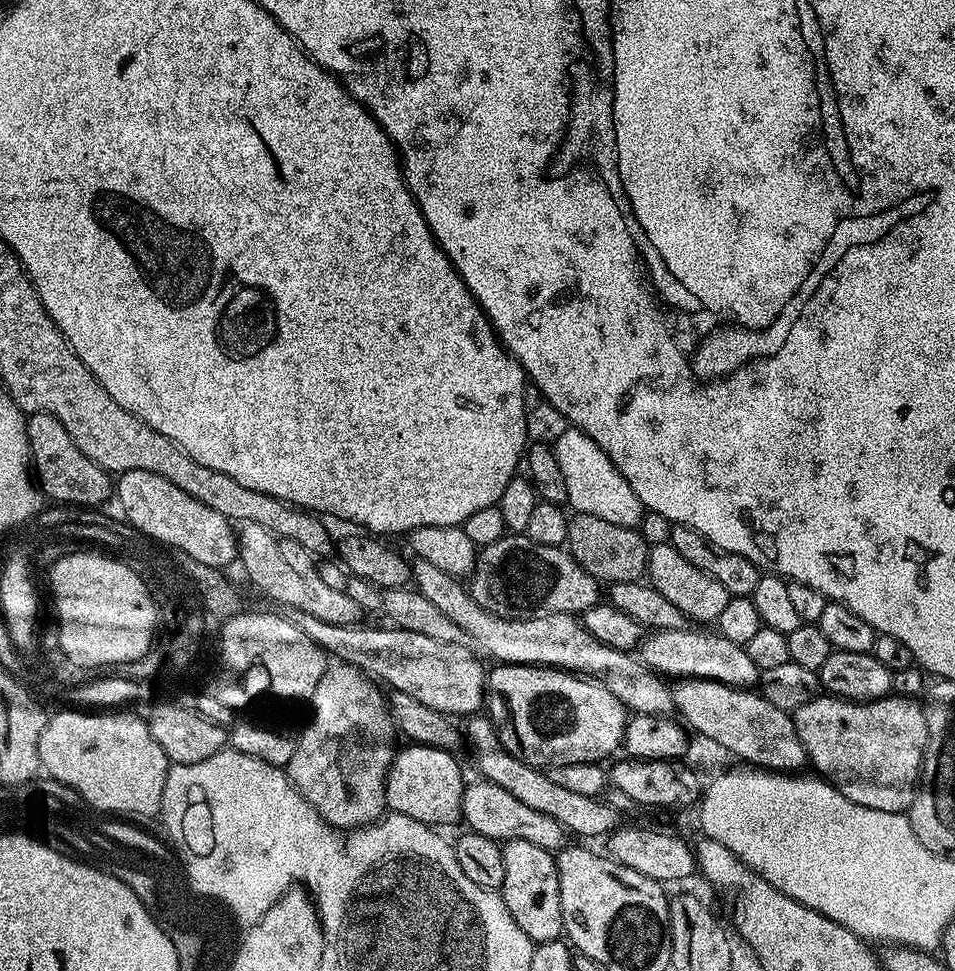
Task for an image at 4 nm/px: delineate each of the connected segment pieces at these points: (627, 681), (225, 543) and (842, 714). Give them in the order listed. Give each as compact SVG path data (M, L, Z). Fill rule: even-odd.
M412 556L410 560L410 580L416 591L422 594L432 605L455 622L463 630L465 637L474 640L488 655L493 656L493 661L501 664L537 664L540 668L560 668L564 672L575 672L577 676L591 678L606 686L618 702L622 702L629 713L654 714L655 716L667 716L673 711L672 689L669 681L660 673L652 671L643 660L637 658L631 652L614 650L614 646L606 646L606 642L598 642L590 630L586 630L583 619L577 618L571 612L562 614L542 614L538 618L522 618L511 620L490 614L474 602L472 593L457 577L445 574L439 566L433 566L426 562L426 558Z
M126 470L115 477L114 500L115 503L120 503L125 518L149 541L155 541L160 546L184 551L198 562L221 570L227 569L227 564L235 565L237 563L236 537L238 532L233 521L218 514L218 510L210 510L210 506L202 506L202 502L198 502L198 498L190 498L190 494L186 494L186 490L178 490L178 486L174 486L174 482L166 482L166 478L162 478L158 474L150 474L150 470Z
M821 694L798 706L798 710L791 713L791 718L794 730L798 730L798 742L802 742L808 755L808 764L816 767L813 769L842 795L850 798L850 802L887 812L907 813L912 807L928 741L926 718L919 699L889 694L881 700L857 702Z

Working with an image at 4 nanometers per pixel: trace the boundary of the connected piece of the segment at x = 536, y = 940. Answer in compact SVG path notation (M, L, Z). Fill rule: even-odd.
M506 840L502 844L502 862L506 865L506 878L502 889L506 910L510 910L510 918L518 922L522 934L526 934L526 938L530 938L533 945L561 939L564 923L556 856L542 850L542 846L534 846L534 842Z

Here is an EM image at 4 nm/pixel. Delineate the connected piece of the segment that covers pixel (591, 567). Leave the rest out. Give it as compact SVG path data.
M577 512L569 519L566 547L578 566L582 566L582 570L609 585L639 580L648 571L650 545L644 541L644 535L635 527L614 525L590 513Z

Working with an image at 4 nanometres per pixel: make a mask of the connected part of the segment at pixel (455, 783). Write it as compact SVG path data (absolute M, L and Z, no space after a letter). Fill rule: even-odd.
M409 743L404 747L397 751L388 771L386 782L388 808L397 816L414 818L429 826L459 821L466 779L464 780L463 774L460 773L457 757L453 753L421 744Z

